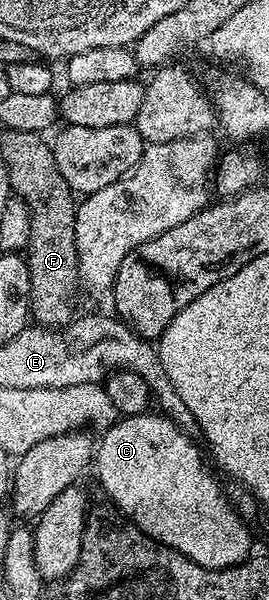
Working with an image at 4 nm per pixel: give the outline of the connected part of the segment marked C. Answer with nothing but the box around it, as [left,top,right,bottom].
[96,413,251,571]

